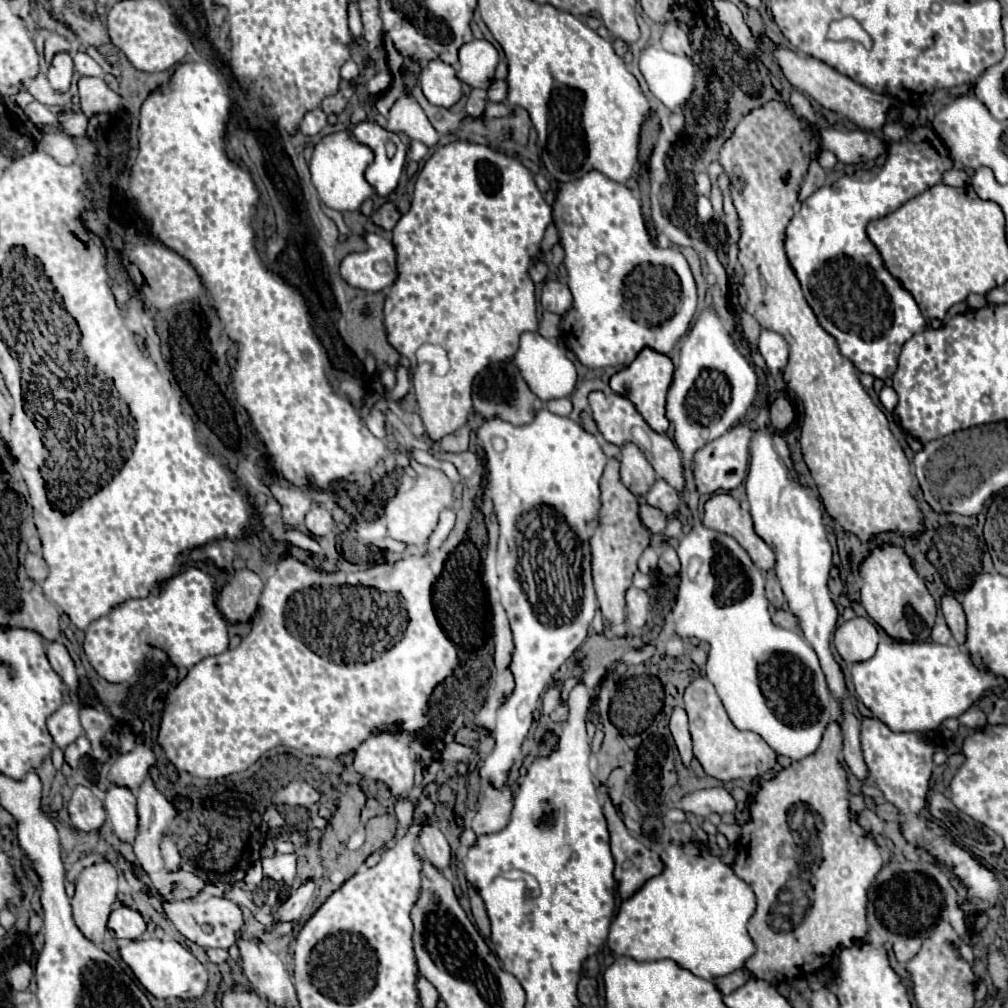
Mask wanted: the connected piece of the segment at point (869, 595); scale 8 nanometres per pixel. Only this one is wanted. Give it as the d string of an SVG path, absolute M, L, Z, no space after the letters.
M883 543L875 547L859 565L861 575L861 605L869 617L885 629L887 635L899 641L925 641L929 639L931 627L935 623L937 605L927 591L923 579L917 575L911 557L901 545Z

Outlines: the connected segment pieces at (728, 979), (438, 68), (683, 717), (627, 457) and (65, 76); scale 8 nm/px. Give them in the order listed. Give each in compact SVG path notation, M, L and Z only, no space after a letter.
M737 969L737 971L733 971L733 973L725 975L725 977L713 979L713 983L715 983L715 987L717 987L723 995L727 995L727 993L739 989L741 985L745 985L747 979L749 979L749 973L747 973L745 969Z
M429 61L421 71L421 89L429 103L437 107L453 107L461 99L457 73L443 61Z
M675 707L673 713L671 713L671 721L669 721L669 729L671 729L671 735L677 743L677 749L679 749L679 755L683 759L685 765L691 763L693 759L693 753L691 753L691 737L689 737L689 721L687 721L687 713L683 707Z
M633 443L621 445L621 481L633 495L647 495L657 481L657 473L649 465L647 457Z
M59 53L53 57L53 63L49 67L47 79L51 83L51 87L57 93L67 93L69 85L71 85L71 77L73 77L73 61L71 55L67 53Z

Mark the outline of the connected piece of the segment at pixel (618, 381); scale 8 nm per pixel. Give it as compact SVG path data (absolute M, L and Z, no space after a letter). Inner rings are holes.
M643 349L629 367L621 369L619 373L615 373L611 377L609 387L619 395L627 395L629 401L635 405L635 409L641 413L641 417L645 419L645 423L653 431L665 433L671 425L671 421L665 415L665 399L667 399L667 391L671 387L671 381L673 381L673 363L671 363L671 359L667 355L661 355L661 353L653 351L653 349ZM625 383L631 385L629 393L623 391Z

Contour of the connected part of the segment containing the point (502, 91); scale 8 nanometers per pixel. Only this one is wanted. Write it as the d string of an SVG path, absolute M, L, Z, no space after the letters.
M495 79L489 87L489 101L505 101L507 97L507 83Z

